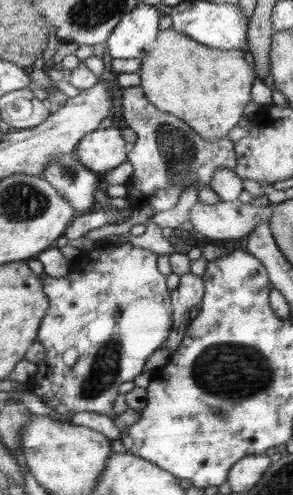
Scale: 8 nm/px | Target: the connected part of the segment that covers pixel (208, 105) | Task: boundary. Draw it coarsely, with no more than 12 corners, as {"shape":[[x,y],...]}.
{"shape":[[171,27],[140,60],[153,105],[205,141],[250,103],[239,49]]}

